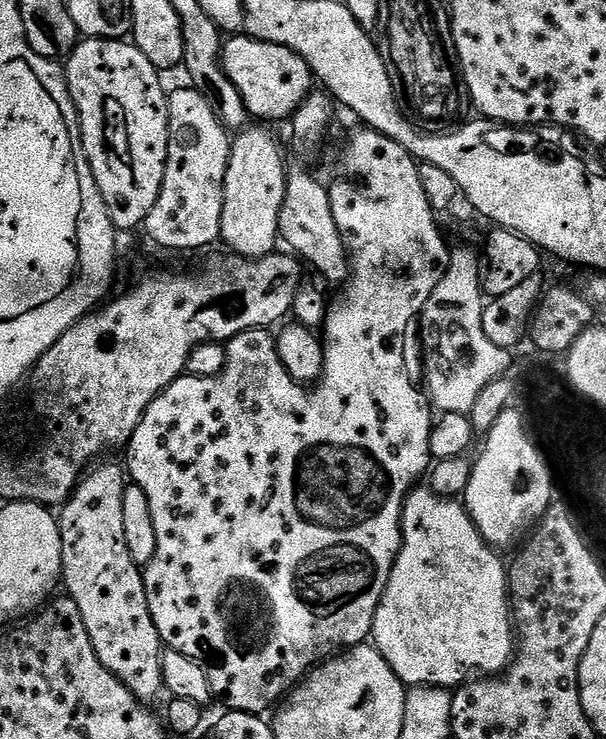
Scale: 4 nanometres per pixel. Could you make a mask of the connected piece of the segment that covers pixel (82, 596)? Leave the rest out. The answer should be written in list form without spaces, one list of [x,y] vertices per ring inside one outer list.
[[[99,464],[81,479],[72,492],[72,497],[58,512],[62,534],[62,588],[68,591],[65,592],[67,599],[72,600],[82,613],[82,622],[86,622],[86,634],[90,634],[94,654],[98,654],[102,666],[121,680],[141,702],[152,702],[148,700],[164,692],[162,654],[165,645],[154,626],[154,618],[146,602],[146,586],[141,565],[136,564],[134,558],[130,558],[130,546],[126,546],[122,519],[125,469],[116,464]]]

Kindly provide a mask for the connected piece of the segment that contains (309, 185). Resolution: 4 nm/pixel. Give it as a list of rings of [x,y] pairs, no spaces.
[[[296,168],[287,173],[284,201],[280,210],[279,239],[289,244],[291,251],[305,265],[313,264],[320,276],[325,276],[332,284],[343,285],[350,275],[348,252],[344,248],[344,239],[340,237],[338,226],[334,222],[334,210],[330,206],[328,188],[320,185],[314,177],[302,169]]]

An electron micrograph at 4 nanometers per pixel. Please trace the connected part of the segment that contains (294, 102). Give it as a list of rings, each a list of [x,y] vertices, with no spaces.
[[[236,34],[223,41],[222,63],[230,82],[234,82],[238,94],[242,94],[242,102],[246,106],[249,117],[256,119],[257,116],[260,119],[257,121],[260,122],[268,122],[264,120],[287,121],[302,106],[303,100],[314,88],[312,67],[298,54],[294,54],[294,50],[281,44],[267,44],[261,40],[254,40],[247,34]]]

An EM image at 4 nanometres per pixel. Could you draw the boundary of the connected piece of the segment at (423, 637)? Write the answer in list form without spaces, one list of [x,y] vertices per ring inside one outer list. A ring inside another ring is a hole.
[[[417,486],[404,499],[404,509],[400,515],[400,552],[392,567],[390,578],[386,582],[386,590],[376,607],[374,622],[372,623],[371,643],[386,658],[390,670],[405,686],[427,686],[430,688],[446,688],[455,690],[473,675],[477,668],[480,674],[499,674],[512,663],[514,649],[517,647],[512,622],[512,610],[508,599],[508,569],[505,561],[500,561],[501,553],[487,544],[482,534],[474,526],[468,516],[468,510],[459,499],[440,496],[428,486]]]

